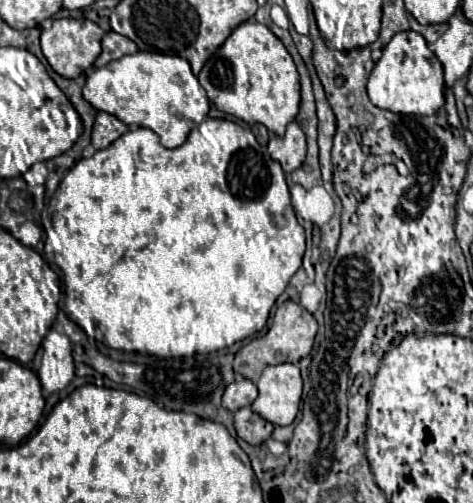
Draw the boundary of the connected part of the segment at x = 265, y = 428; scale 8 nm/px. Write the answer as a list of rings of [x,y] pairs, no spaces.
[[[242,407],[234,413],[234,429],[240,439],[250,445],[262,445],[272,437],[274,425],[256,415],[250,407]]]

